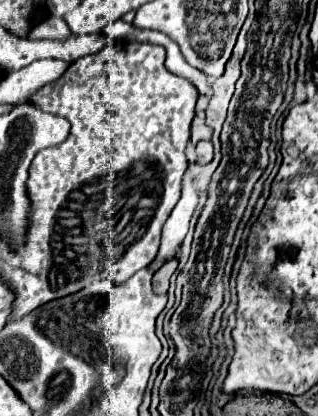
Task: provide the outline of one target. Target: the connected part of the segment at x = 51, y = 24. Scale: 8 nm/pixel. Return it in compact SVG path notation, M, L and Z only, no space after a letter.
M50 18L31 29L28 39L65 39L72 33L62 18Z

